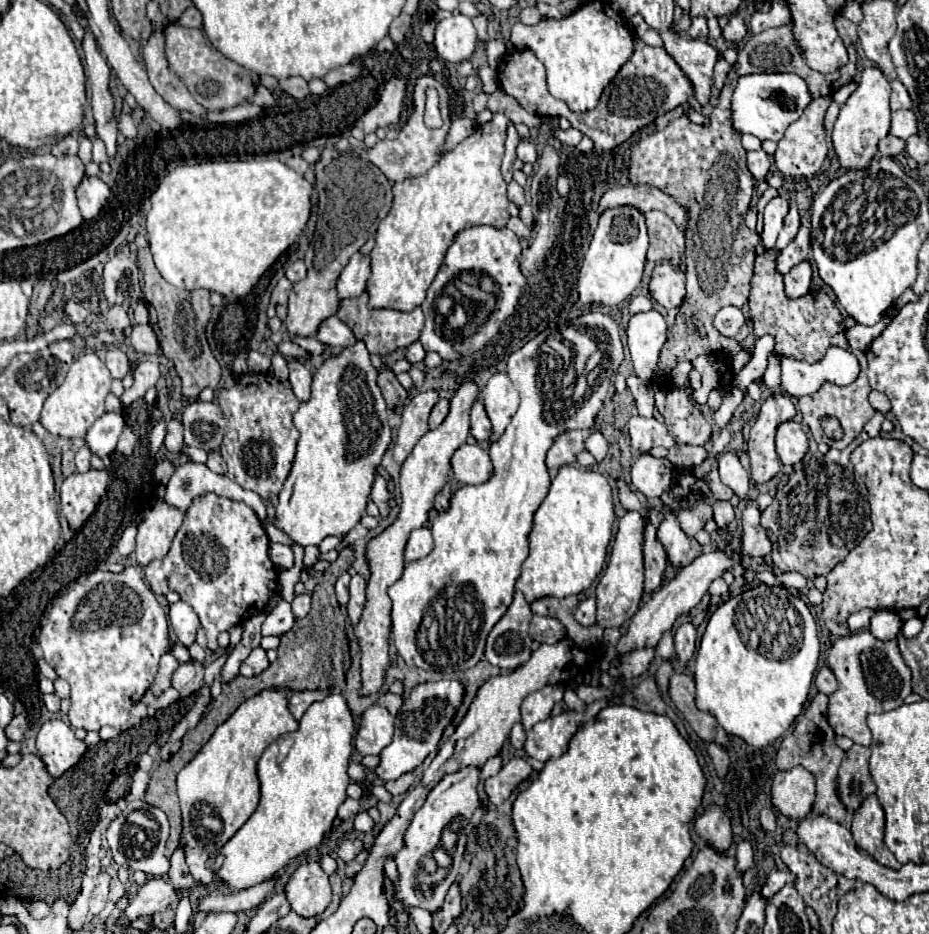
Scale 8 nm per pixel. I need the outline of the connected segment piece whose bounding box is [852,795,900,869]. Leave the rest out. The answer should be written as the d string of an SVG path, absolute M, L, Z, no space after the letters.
M870 795L862 803L862 809L854 813L854 821L852 821L854 841L860 849L868 851L884 867L900 869L900 863L884 845L884 823L886 823L886 817L884 817L882 805L878 803L876 795Z

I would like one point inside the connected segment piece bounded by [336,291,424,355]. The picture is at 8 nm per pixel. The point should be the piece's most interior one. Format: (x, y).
(383, 330)

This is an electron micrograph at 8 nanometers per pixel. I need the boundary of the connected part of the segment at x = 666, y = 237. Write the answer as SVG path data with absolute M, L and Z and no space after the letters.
M648 211L644 213L650 247L648 247L648 261L674 261L684 253L684 233L678 225L662 211Z

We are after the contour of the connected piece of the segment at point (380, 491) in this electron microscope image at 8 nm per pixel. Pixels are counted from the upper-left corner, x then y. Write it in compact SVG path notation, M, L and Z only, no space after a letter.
M376 477L376 481L374 481L372 486L372 501L378 505L378 509L380 509L380 515L382 517L386 517L388 515L388 491L386 491L386 481L384 481L384 477Z

